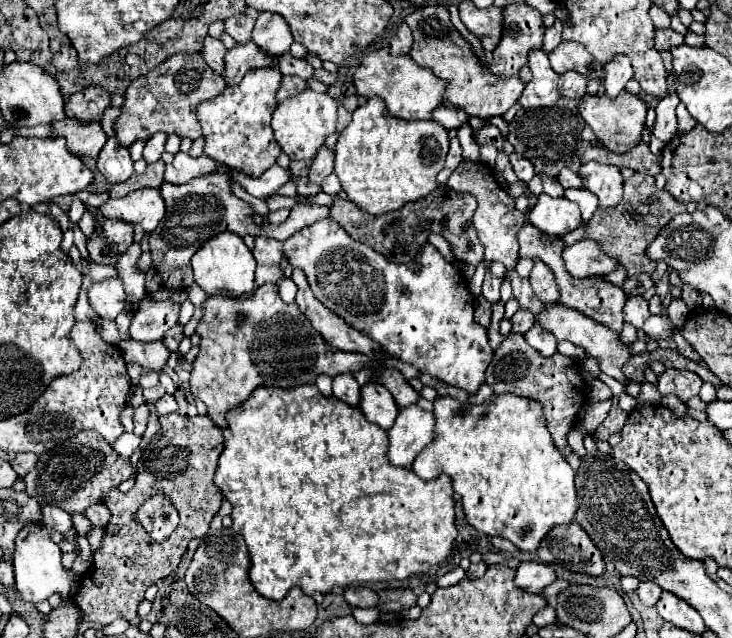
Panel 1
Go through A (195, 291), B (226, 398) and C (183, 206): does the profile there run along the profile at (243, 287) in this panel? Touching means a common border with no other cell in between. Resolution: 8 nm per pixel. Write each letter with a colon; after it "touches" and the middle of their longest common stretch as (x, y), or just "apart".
A: touches (201, 288)
B: touches (225, 295)
C: touches (204, 242)

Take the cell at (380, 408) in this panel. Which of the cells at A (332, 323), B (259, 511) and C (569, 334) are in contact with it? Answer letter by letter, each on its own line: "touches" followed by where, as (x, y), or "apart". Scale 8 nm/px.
A: apart
B: touches (370, 421)
C: apart

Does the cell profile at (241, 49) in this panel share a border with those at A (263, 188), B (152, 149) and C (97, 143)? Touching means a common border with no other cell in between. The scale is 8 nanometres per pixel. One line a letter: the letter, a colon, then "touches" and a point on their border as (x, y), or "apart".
A: apart
B: apart
C: apart

